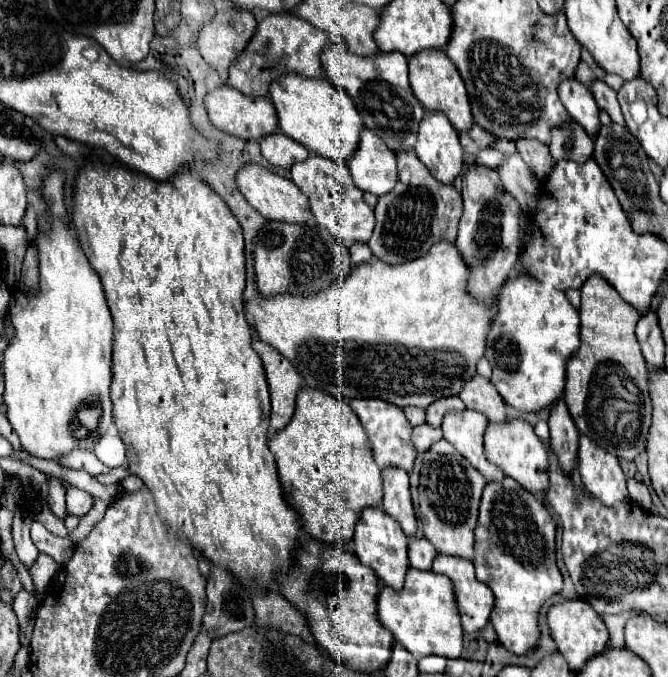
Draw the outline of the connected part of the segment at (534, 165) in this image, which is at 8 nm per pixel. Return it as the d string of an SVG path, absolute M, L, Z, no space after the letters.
M517 140L517 152L525 160L525 164L537 174L539 180L545 180L555 166L555 160L549 154L549 148L537 140Z

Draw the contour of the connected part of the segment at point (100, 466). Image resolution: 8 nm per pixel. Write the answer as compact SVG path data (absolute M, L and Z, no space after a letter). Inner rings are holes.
M75 448L75 452L63 456L59 466L67 466L67 468L75 468L75 470L85 470L91 476L99 476L99 474L109 470L93 452L81 450L81 448Z

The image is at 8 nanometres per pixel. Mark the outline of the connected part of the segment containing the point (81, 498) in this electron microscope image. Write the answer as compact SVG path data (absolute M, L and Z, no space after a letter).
M71 486L67 488L67 514L85 516L93 508L93 496Z

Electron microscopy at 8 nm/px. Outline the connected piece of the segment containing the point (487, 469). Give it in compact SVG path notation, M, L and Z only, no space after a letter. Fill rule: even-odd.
M465 410L465 412L447 412L443 418L443 436L451 442L469 462L477 468L485 480L503 480L505 472L491 464L483 452L483 432L487 428L487 418L479 412Z

